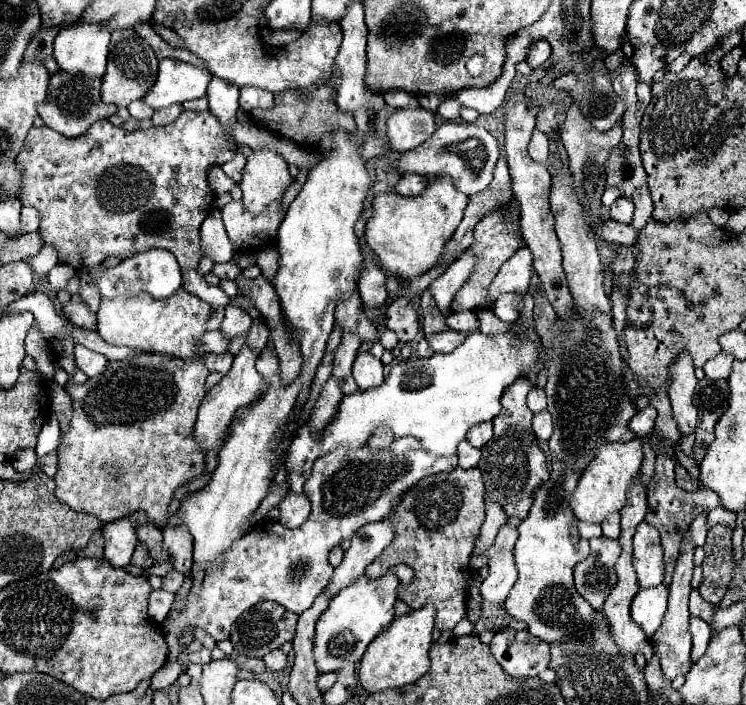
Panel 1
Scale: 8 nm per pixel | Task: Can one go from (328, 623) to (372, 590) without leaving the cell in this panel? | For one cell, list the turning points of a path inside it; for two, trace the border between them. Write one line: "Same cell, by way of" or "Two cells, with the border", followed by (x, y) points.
Same cell, by way of (352, 612)

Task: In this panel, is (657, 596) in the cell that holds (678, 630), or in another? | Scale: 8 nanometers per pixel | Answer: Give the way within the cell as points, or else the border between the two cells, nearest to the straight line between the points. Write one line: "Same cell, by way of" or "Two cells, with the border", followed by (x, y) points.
Two cells, with the border (649, 638), (652, 638), (654, 636), (654, 633), (660, 628), (660, 625), (662, 624), (669, 599), (668, 587)

